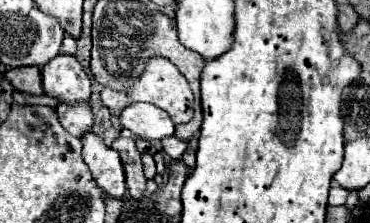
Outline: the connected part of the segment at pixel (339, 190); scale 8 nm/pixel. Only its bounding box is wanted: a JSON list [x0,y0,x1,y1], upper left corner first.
[329,181,349,205]

